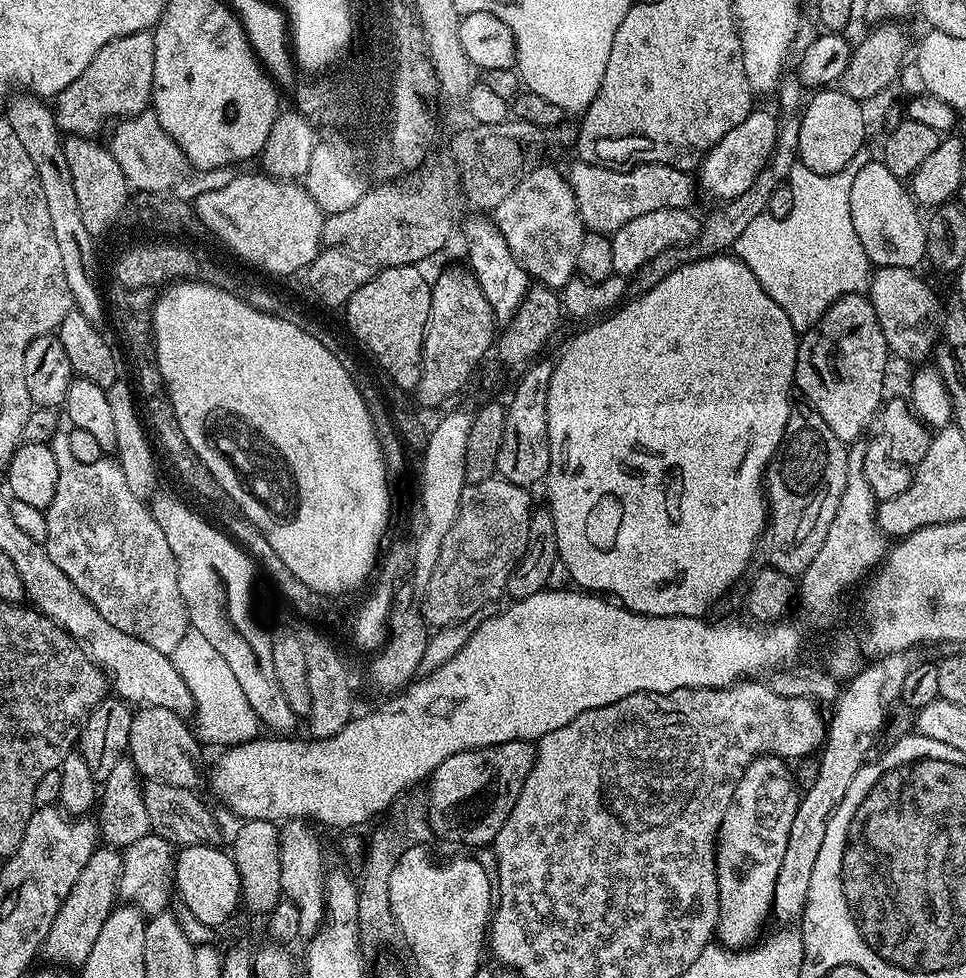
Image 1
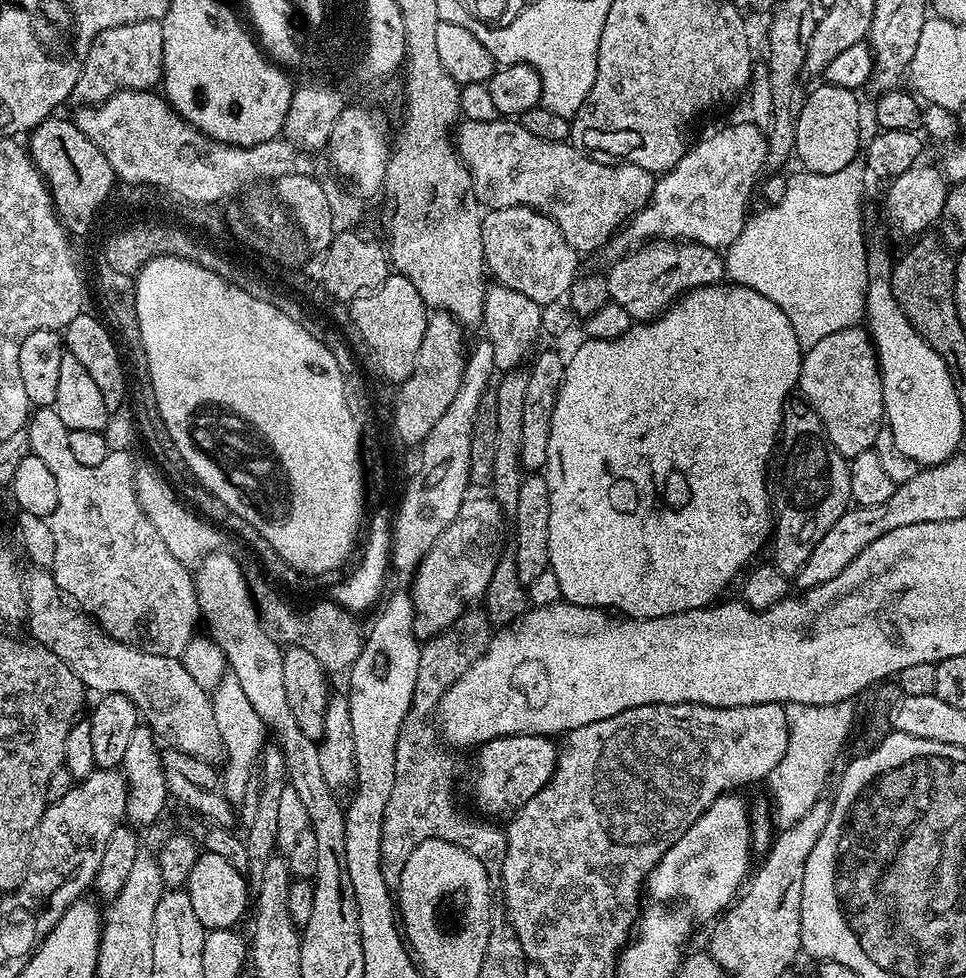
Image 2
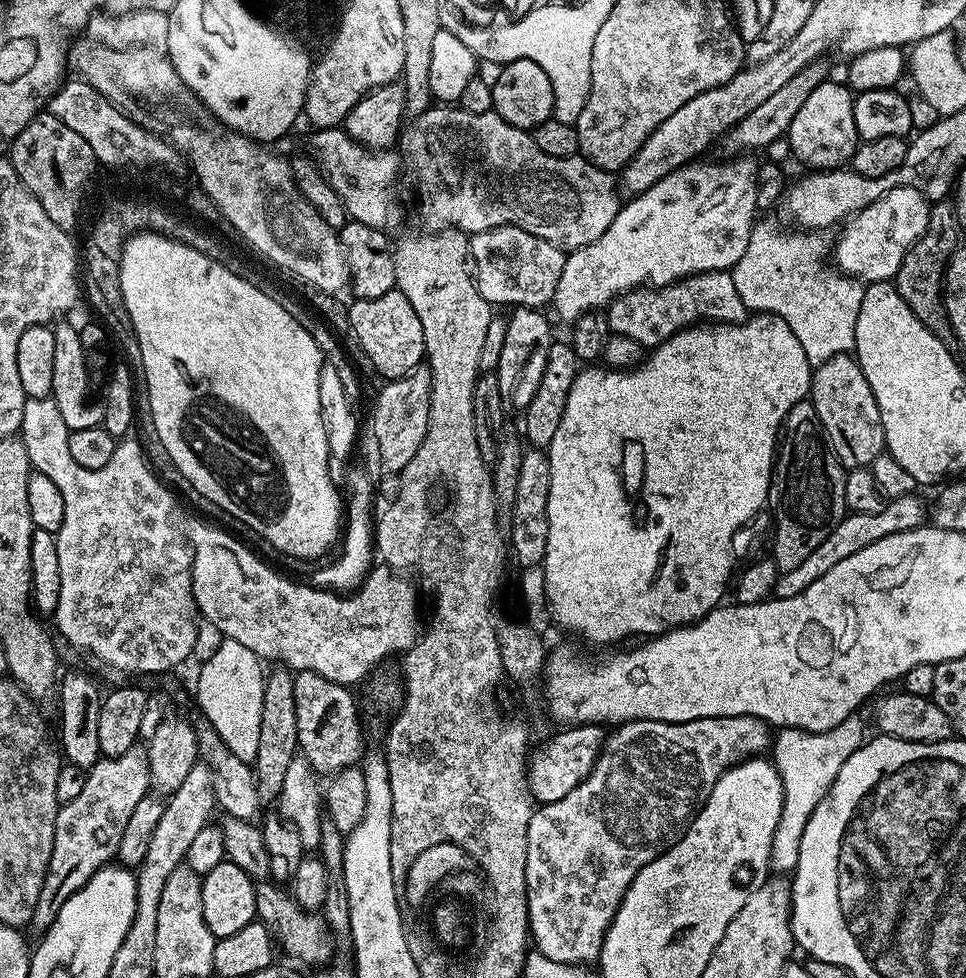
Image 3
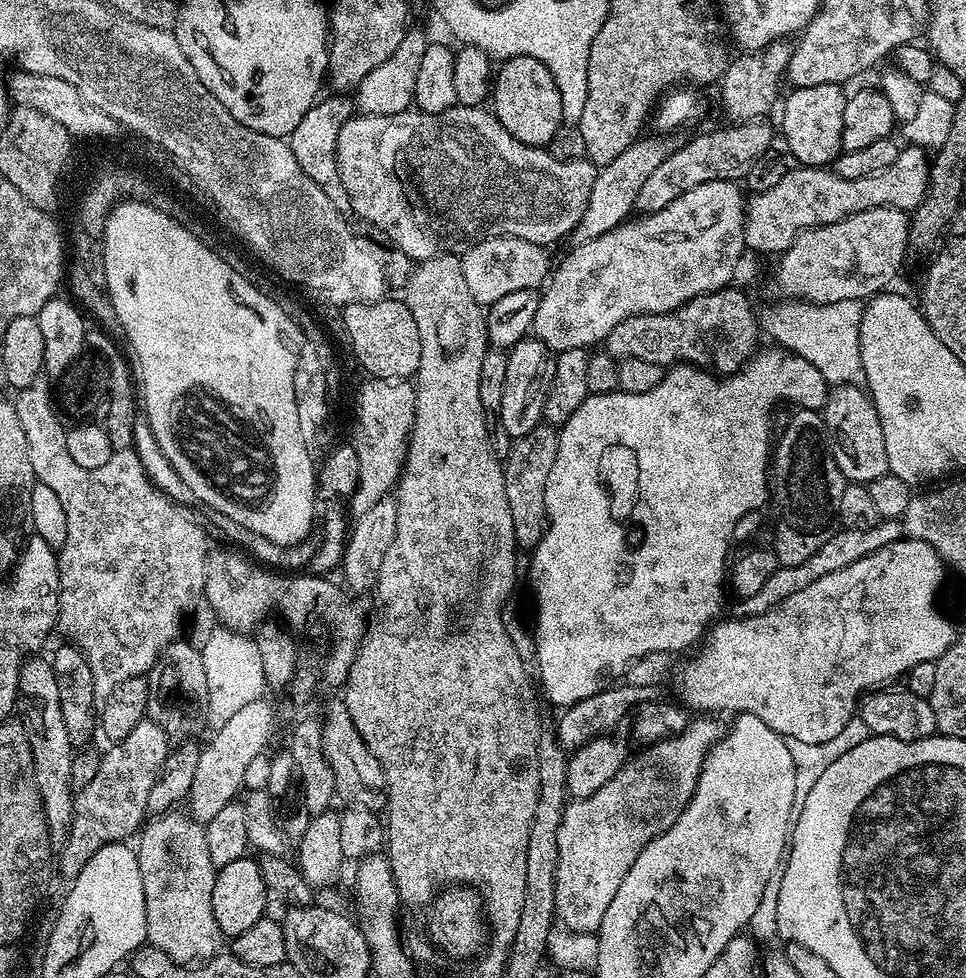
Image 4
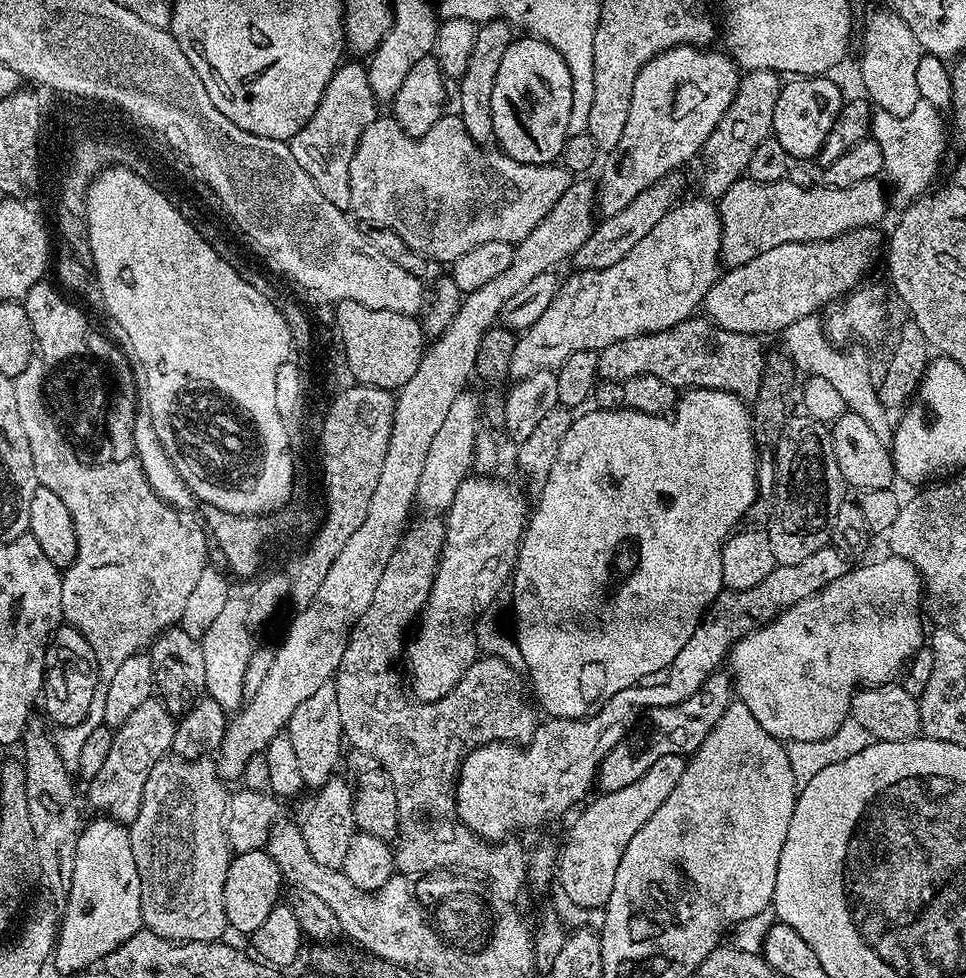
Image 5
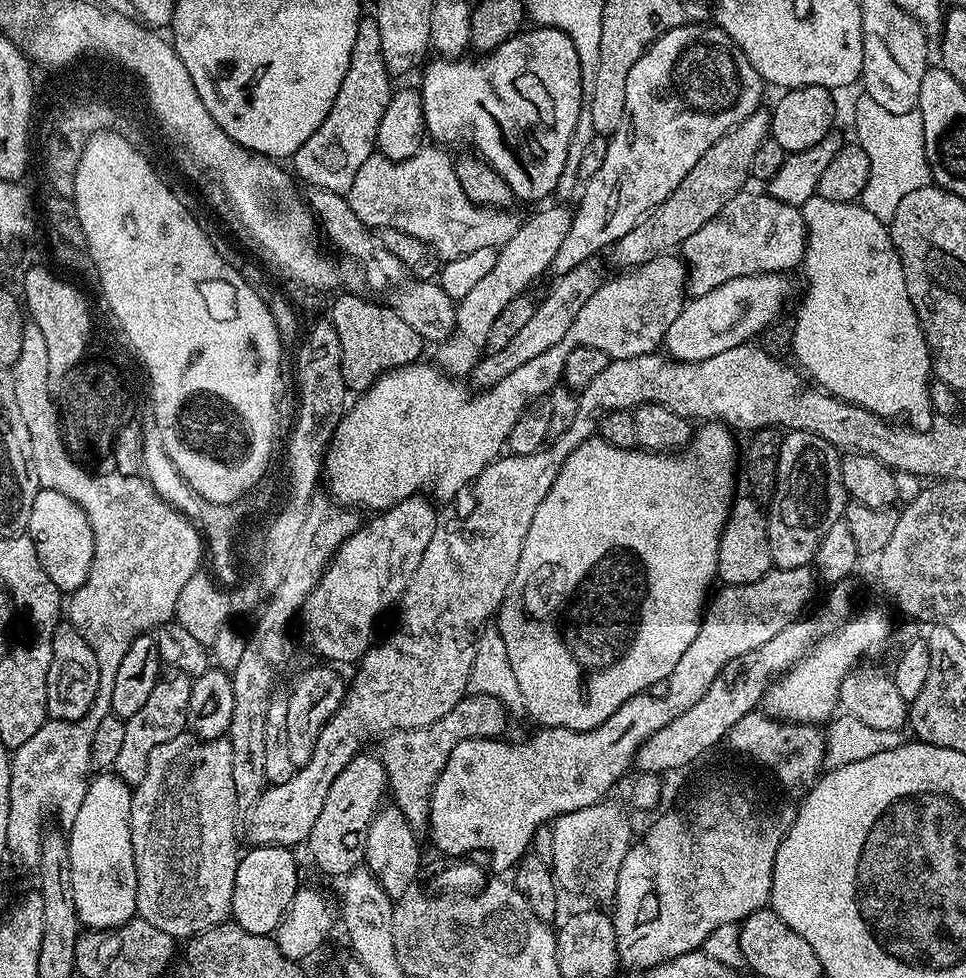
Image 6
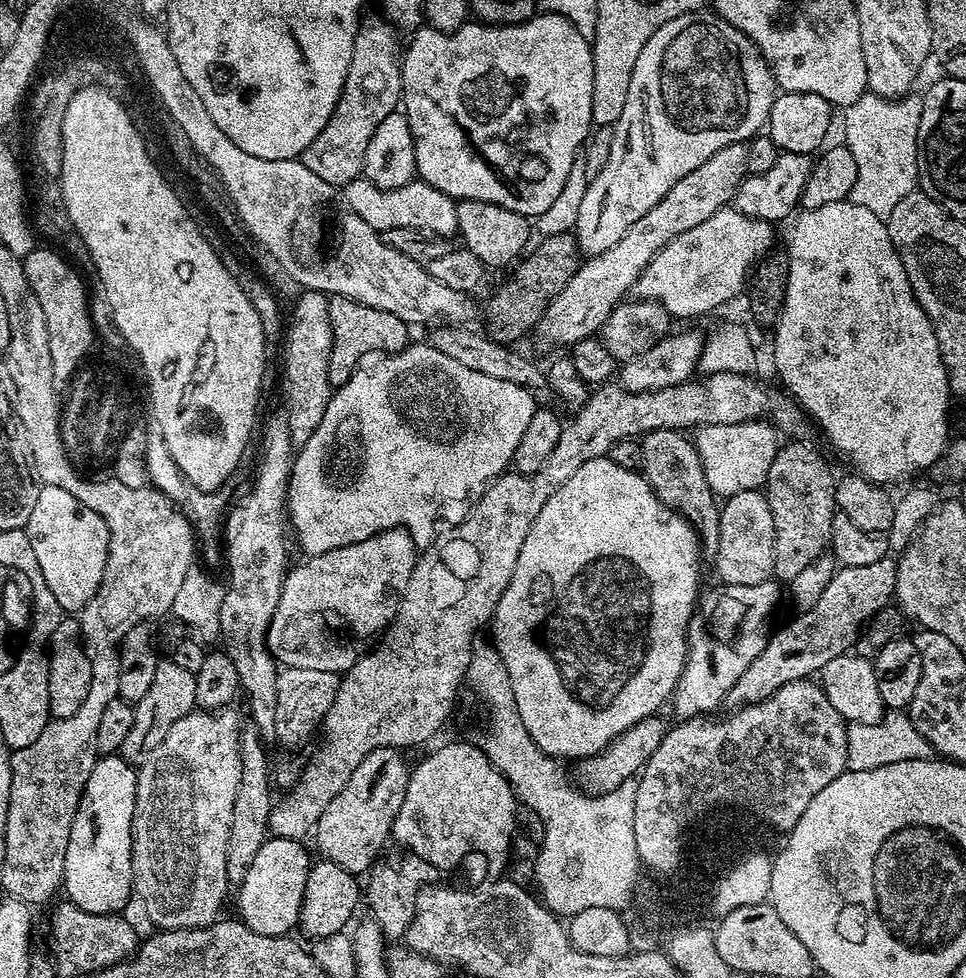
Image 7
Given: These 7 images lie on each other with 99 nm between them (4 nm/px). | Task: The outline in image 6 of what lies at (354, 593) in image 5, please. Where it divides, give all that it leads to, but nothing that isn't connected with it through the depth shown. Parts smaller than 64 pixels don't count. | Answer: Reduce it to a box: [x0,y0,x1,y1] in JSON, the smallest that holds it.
[434,208,572,378]

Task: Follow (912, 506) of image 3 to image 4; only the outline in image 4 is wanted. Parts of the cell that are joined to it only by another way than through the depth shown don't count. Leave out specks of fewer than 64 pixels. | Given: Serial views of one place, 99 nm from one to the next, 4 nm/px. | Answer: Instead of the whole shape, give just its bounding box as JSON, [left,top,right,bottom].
[735,519,901,618]

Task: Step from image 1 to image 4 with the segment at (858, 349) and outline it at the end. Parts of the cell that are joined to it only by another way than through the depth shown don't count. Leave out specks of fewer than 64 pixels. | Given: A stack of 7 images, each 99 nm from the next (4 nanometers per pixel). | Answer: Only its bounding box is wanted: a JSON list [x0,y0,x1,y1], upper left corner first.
[822,384,889,486]

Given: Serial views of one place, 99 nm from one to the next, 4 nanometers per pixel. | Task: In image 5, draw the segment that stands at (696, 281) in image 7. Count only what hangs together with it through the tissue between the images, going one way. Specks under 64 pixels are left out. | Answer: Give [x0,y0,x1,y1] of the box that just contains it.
[718,178,890,266]

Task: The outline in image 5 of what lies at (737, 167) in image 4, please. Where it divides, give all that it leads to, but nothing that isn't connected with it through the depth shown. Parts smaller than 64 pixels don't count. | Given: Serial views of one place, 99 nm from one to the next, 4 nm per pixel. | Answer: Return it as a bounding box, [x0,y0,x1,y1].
[571,170,686,271]

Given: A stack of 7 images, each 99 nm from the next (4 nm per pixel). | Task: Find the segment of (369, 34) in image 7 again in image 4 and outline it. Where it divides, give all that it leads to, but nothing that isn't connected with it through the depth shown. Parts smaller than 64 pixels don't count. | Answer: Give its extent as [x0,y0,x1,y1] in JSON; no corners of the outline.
[290,95,354,218]

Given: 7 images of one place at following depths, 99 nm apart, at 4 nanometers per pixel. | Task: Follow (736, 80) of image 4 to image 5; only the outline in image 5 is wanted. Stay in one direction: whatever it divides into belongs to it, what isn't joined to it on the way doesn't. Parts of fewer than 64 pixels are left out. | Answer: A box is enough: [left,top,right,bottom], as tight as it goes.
[702,71,782,198]

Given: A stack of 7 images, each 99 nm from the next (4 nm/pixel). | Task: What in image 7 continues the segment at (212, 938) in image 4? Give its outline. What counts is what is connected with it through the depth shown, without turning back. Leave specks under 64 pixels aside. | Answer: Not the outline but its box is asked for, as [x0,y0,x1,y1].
[132,707,242,929]

